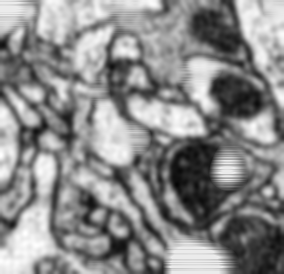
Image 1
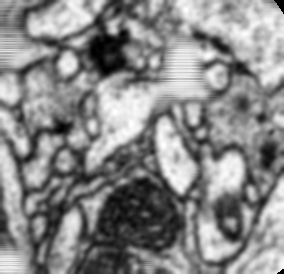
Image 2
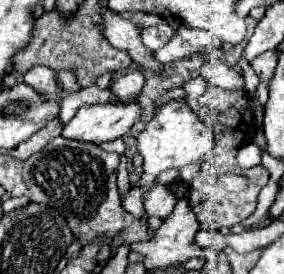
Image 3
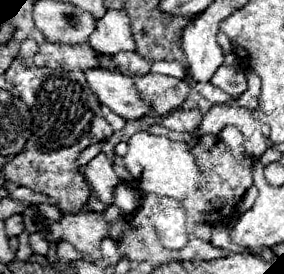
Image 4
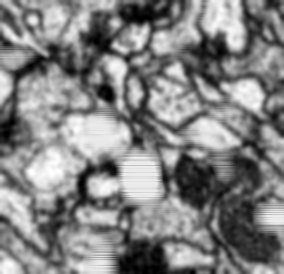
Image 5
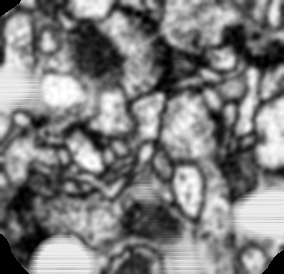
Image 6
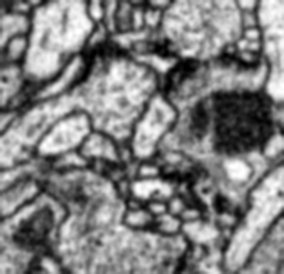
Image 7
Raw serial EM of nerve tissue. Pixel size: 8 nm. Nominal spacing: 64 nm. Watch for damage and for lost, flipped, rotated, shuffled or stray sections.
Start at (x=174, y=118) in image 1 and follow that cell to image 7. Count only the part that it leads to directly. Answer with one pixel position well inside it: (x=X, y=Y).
(x=66, y=136)

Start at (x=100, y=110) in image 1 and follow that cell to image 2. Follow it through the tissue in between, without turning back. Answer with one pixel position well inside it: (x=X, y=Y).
(x=123, y=111)

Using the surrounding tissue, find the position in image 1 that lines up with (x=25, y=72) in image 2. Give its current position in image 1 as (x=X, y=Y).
(x=26, y=203)

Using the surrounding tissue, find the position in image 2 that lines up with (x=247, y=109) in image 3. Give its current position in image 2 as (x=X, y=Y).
(x=111, y=32)

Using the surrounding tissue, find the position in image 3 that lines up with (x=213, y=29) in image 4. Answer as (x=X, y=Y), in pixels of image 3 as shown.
(x=109, y=12)

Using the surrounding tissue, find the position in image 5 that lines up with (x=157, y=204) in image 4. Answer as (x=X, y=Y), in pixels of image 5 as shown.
(x=73, y=165)

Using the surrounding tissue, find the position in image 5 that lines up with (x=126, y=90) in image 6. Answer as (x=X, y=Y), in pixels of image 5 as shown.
(x=84, y=114)

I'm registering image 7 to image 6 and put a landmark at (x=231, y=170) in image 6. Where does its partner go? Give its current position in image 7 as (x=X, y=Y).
(x=60, y=88)

